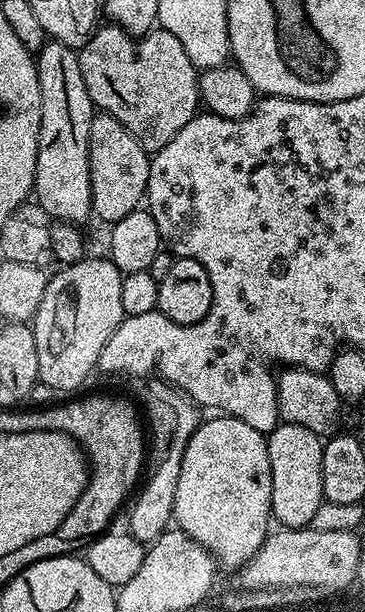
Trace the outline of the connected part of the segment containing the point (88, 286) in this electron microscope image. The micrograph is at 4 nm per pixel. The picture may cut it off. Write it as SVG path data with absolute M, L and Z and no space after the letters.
M89 255L79 263L58 268L58 273L49 277L43 299L39 299L39 307L31 318L35 347L39 351L39 381L61 390L65 395L72 394L72 389L79 388L88 379L89 372L97 369L97 360L103 347L107 347L107 339L111 339L115 327L119 327L119 323L126 317L123 302L119 300L123 275L112 261L101 257Z

